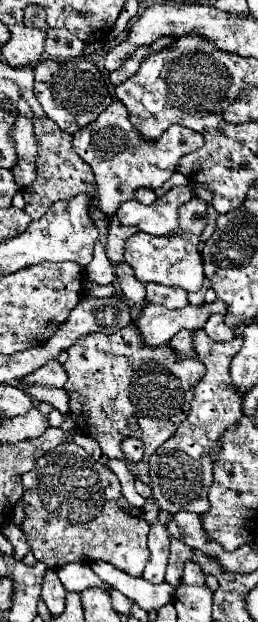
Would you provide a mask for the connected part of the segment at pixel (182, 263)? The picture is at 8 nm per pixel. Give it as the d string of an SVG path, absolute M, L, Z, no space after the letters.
M192 198L188 204L180 208L180 232L170 234L170 236L152 236L146 232L138 232L132 236L126 244L126 254L124 262L134 270L134 276L142 284L158 282L164 286L176 286L186 292L198 292L206 280L204 274L204 262L198 252L200 236L206 228L208 222L208 212L206 212L206 202Z

